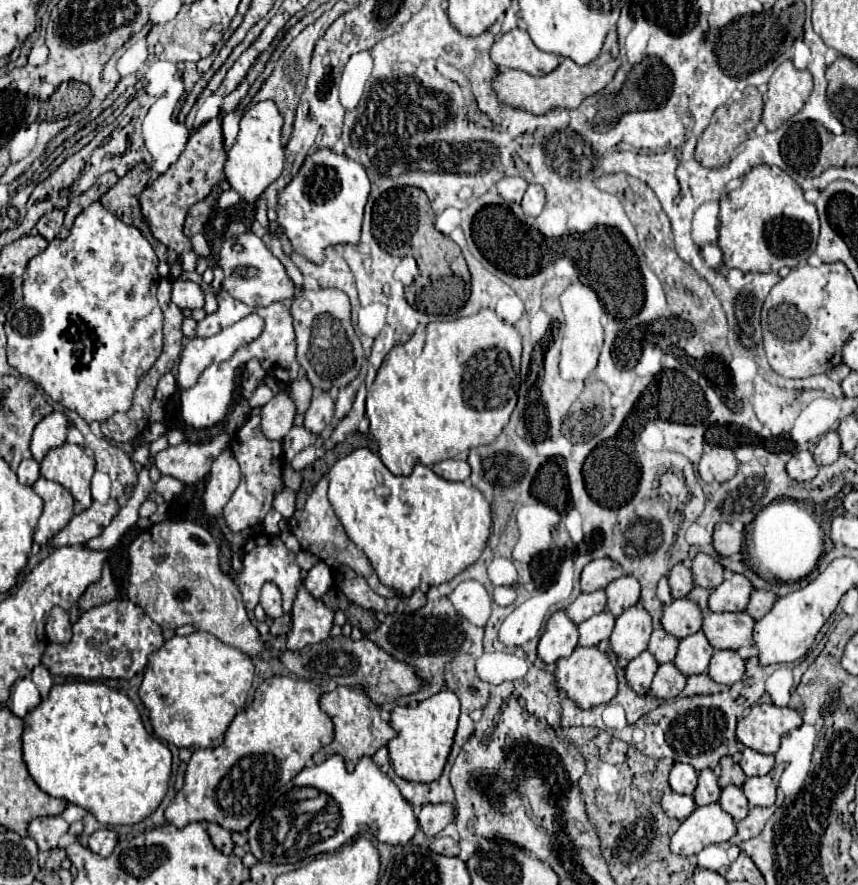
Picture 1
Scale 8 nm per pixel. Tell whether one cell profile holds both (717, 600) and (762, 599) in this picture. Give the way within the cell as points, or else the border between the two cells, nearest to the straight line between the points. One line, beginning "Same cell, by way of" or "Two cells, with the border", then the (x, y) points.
Two cells, with the border (746, 611), (746, 608), (749, 604), (749, 599), (751, 598), (752, 592), (755, 589)

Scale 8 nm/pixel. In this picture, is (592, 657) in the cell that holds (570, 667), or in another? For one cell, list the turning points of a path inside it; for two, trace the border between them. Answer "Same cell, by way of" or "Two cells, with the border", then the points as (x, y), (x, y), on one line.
Same cell, by way of (582, 665)

